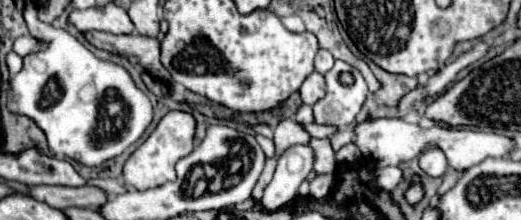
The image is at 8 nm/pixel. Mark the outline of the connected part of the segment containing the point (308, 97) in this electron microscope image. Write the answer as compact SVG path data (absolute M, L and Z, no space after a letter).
M312 72L306 82L302 84L300 88L300 96L302 96L302 102L304 104L316 104L320 98L324 98L324 92L326 92L326 84L324 84L324 76L318 74L318 72Z

